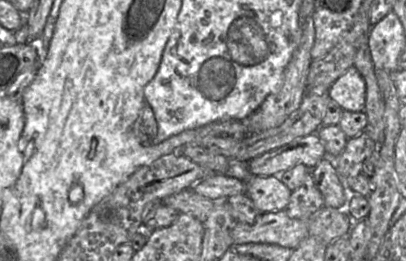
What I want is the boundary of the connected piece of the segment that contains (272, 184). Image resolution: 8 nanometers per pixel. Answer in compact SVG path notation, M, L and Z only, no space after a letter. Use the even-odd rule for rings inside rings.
M276 176L252 177L245 194L260 213L285 210L292 192Z

